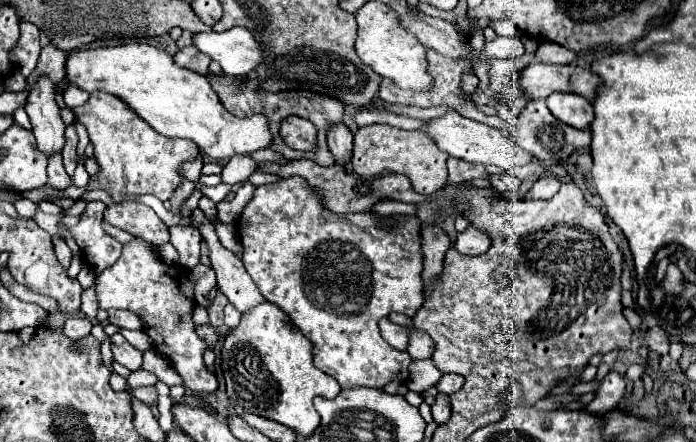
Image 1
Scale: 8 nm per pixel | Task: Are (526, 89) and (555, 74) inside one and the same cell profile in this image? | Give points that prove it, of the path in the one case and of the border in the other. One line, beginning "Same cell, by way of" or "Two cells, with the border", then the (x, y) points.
Same cell, by way of (539, 82)

